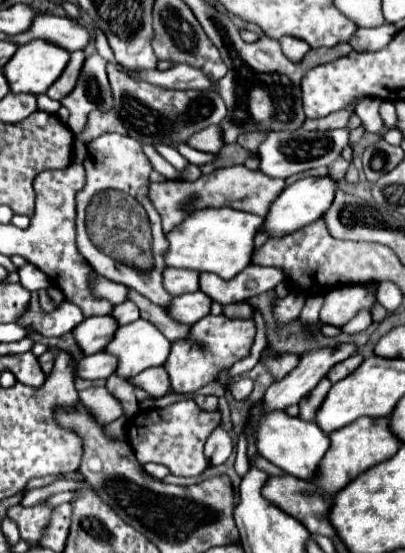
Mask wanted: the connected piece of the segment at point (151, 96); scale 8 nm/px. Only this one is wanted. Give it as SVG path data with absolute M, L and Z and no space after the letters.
M107 64L107 74L115 96L115 108L111 112L91 112L87 116L85 130L75 134L75 140L83 144L93 142L105 132L117 132L131 136L143 144L177 146L187 142L187 138L197 130L219 124L227 114L223 98L213 90L169 90L153 86L149 82L131 78L117 64Z

